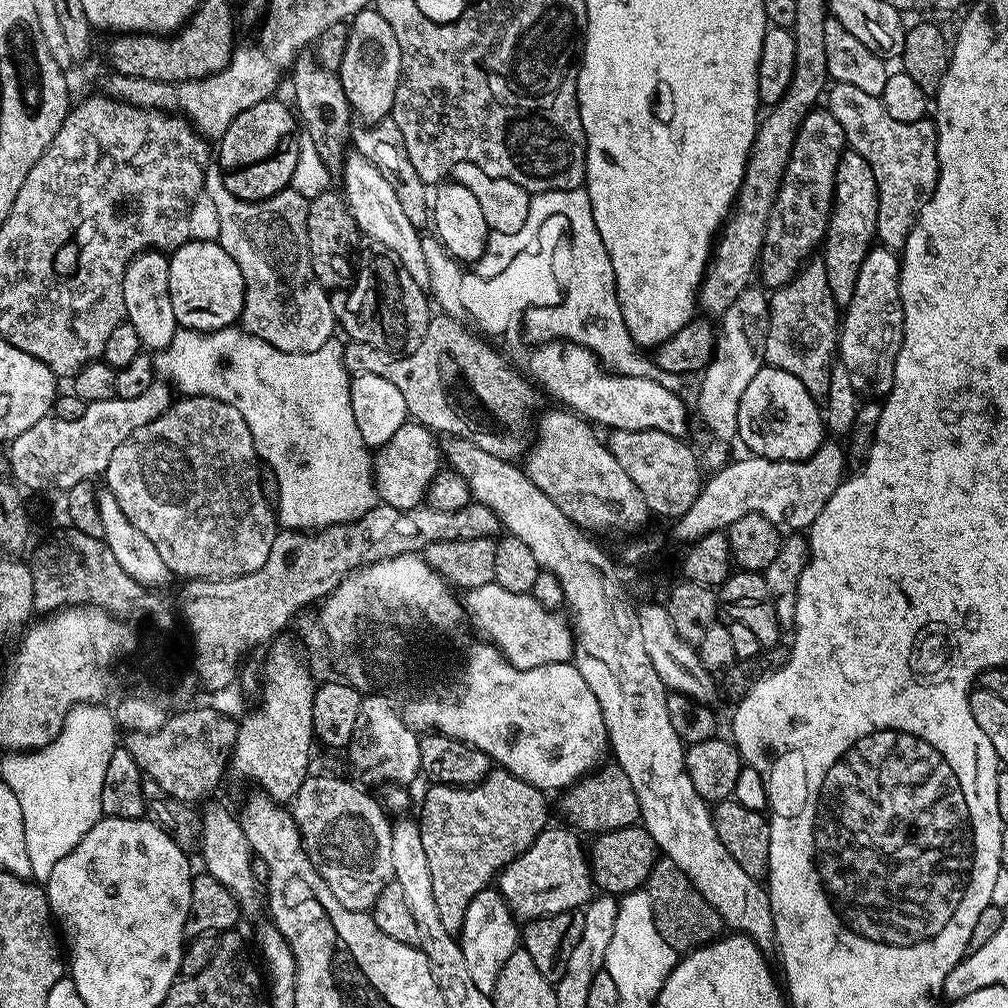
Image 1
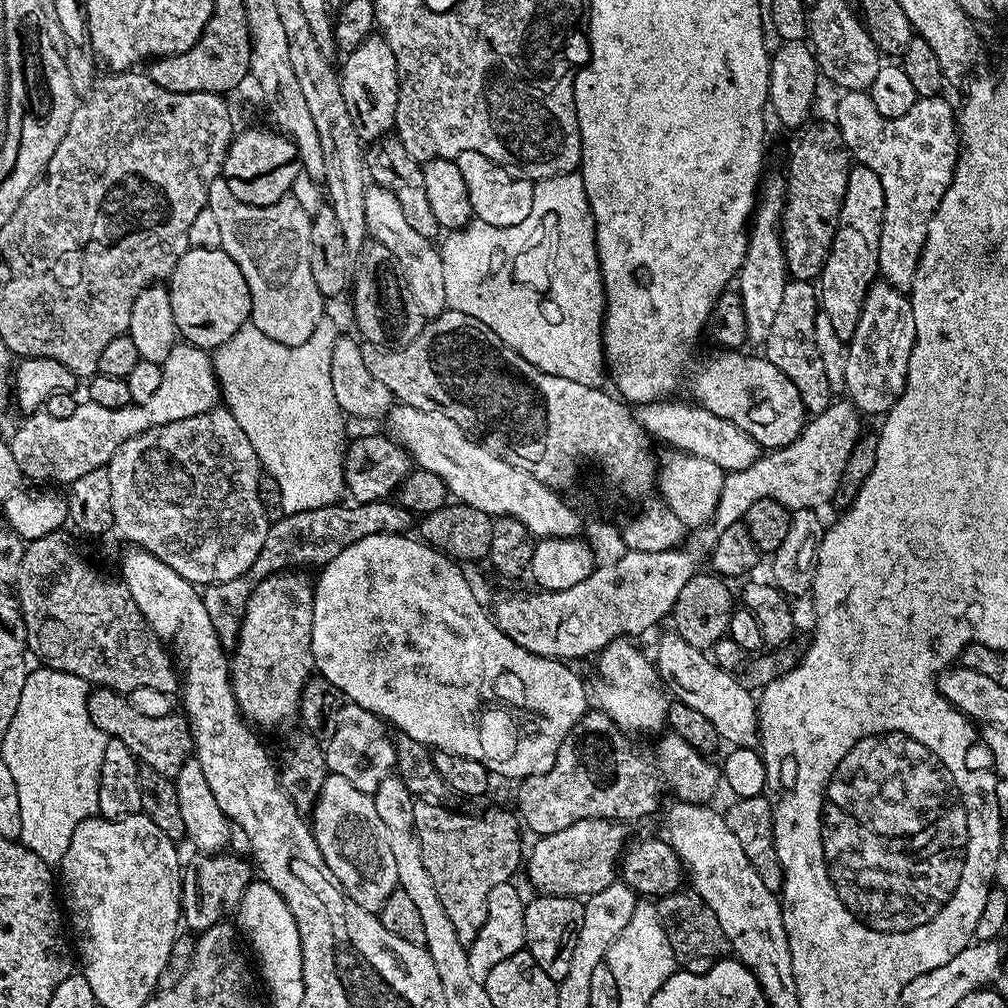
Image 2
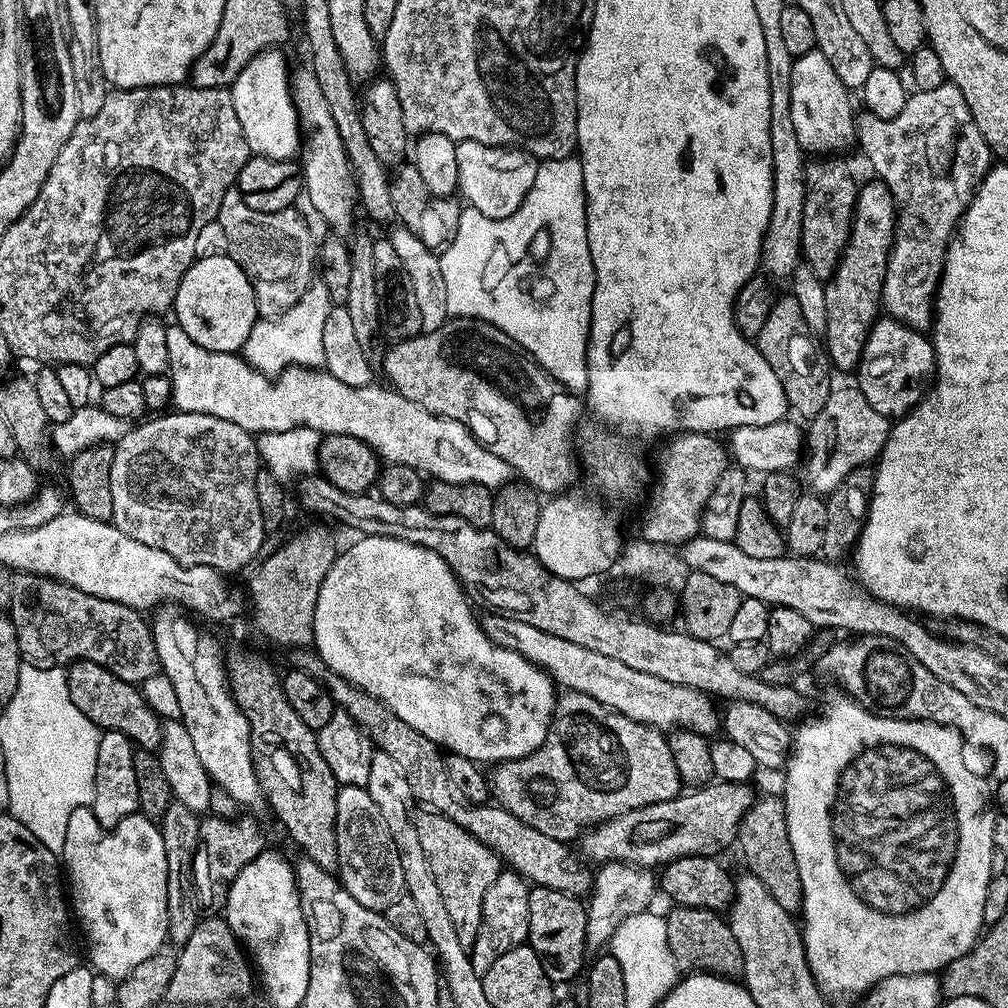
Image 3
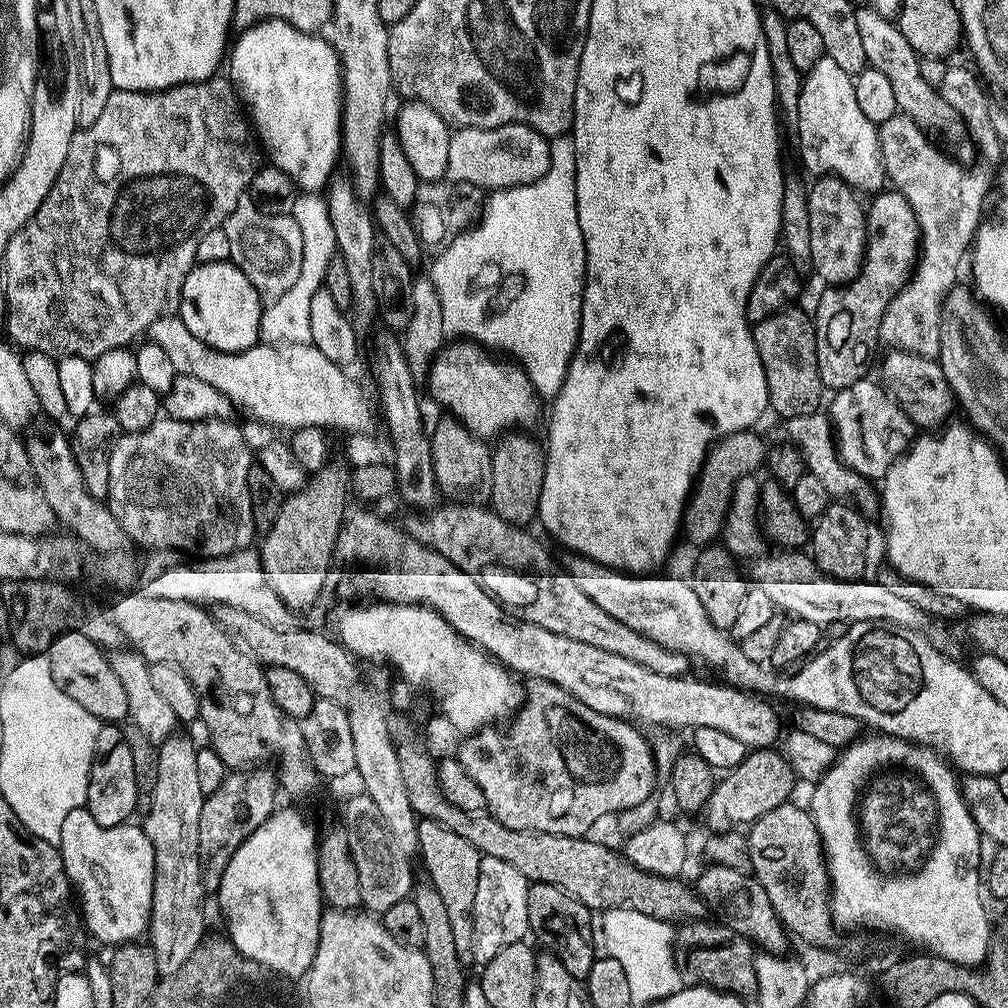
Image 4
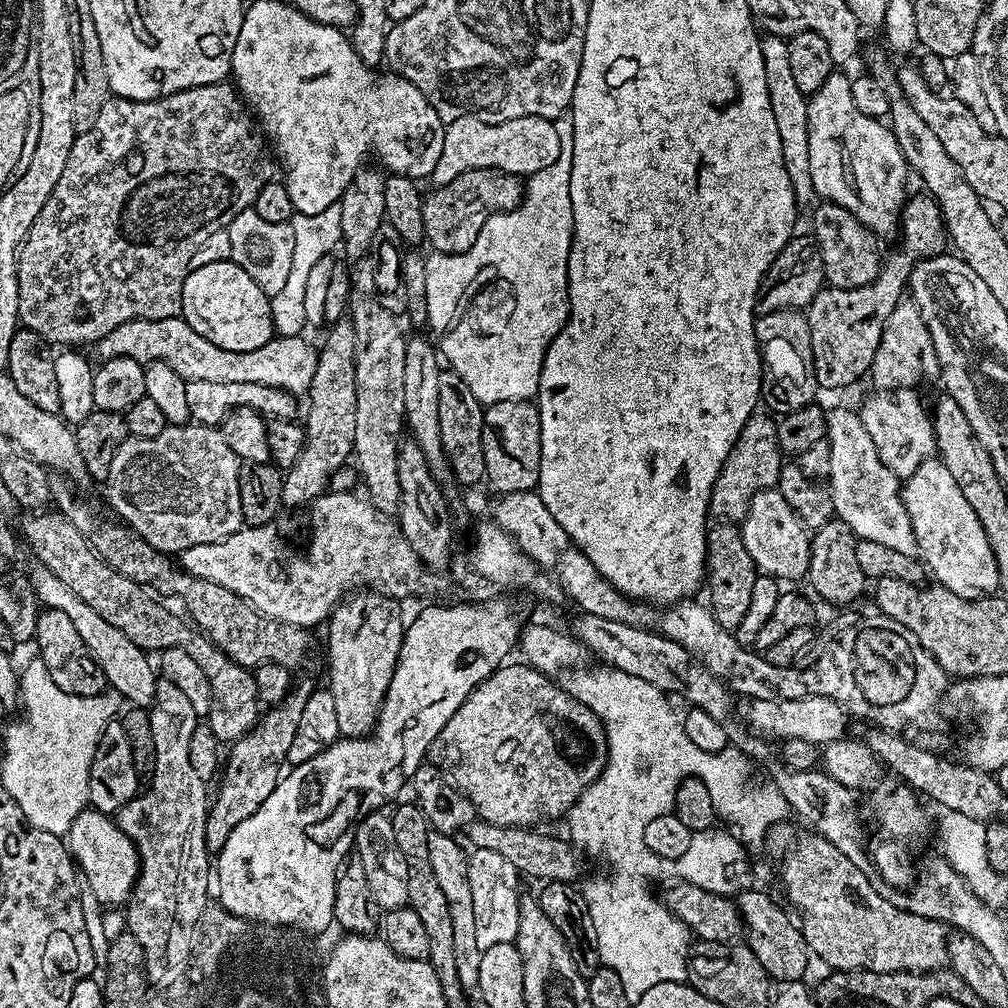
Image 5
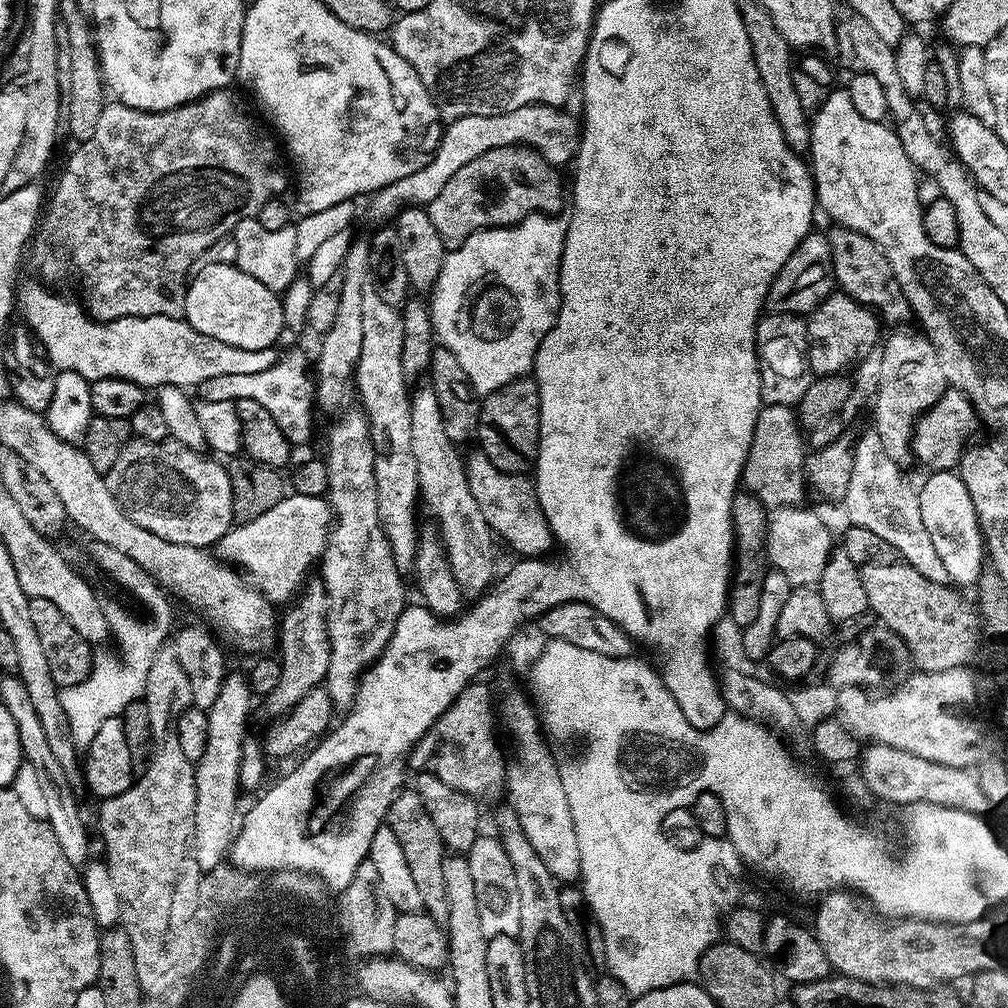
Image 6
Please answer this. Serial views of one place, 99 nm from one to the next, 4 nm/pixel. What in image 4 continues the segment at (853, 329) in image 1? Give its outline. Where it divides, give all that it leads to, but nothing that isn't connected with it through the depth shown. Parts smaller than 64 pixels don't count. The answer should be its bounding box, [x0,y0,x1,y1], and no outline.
[879,350,954,429]

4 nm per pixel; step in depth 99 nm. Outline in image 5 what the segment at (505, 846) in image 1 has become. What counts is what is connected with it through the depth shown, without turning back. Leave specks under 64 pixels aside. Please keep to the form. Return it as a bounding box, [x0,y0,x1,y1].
[429,831,484,994]

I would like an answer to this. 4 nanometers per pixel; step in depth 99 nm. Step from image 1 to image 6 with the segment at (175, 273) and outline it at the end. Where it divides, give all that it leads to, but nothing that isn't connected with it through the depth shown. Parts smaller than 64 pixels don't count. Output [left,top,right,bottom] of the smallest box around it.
[183,263,284,350]

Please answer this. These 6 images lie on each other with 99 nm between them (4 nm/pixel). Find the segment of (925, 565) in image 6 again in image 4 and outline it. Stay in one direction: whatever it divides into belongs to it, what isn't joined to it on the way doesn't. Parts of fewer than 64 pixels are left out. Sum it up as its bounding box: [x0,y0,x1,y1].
[783,410,877,514]

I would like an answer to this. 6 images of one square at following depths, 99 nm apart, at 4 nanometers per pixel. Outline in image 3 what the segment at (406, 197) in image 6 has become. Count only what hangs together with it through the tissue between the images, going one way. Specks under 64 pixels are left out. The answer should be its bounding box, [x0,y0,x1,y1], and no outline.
[456,140,538,220]

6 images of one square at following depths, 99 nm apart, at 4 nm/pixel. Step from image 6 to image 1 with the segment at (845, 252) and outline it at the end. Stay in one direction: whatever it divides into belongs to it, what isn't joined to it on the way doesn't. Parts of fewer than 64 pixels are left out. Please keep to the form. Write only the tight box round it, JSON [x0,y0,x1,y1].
[758,110,845,290]

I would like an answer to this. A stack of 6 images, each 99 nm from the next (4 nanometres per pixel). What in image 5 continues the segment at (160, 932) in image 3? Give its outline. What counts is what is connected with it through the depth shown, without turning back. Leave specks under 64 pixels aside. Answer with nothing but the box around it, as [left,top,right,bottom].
[66,810,140,906]

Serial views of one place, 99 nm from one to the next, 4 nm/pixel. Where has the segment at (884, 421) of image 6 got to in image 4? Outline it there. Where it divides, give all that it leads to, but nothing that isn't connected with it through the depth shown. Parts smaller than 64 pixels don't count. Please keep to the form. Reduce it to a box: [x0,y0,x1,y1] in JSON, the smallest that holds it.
[879,116,988,358]

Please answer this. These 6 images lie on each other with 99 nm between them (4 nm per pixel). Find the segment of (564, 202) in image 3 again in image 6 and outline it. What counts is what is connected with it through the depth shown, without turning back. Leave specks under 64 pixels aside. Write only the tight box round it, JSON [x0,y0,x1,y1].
[430,212,567,398]

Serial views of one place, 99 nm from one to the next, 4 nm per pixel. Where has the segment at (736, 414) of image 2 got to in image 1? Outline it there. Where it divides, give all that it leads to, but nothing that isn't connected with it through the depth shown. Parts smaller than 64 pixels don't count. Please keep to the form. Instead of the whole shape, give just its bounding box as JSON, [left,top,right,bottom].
[736,366,826,460]

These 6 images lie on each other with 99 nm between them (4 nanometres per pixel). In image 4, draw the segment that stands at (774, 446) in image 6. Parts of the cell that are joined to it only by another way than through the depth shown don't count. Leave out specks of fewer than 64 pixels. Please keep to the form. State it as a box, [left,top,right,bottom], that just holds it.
[682,430,766,546]

